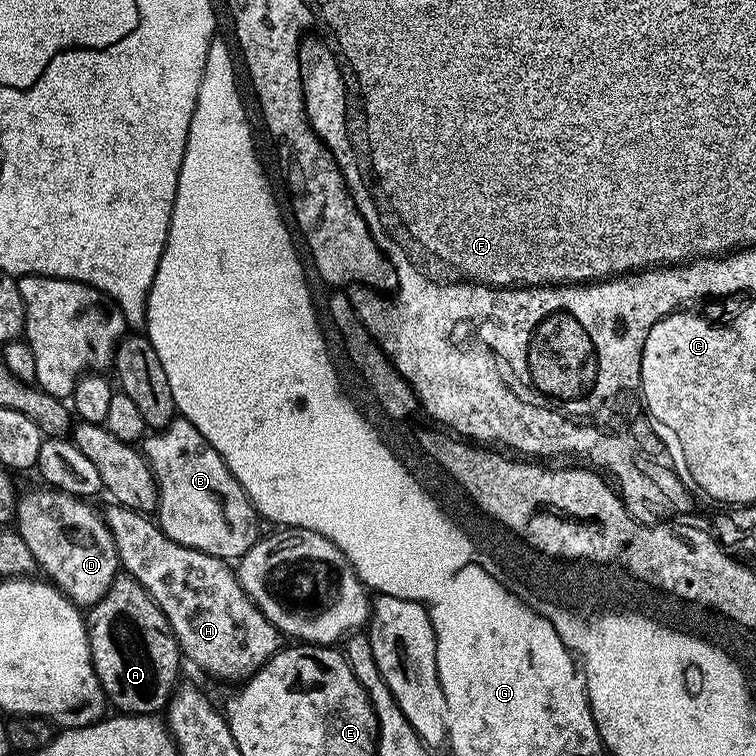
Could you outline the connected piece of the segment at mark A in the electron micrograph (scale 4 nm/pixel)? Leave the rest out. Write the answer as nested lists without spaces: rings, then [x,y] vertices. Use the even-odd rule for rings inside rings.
[[[117,574],[110,590],[106,590],[106,594],[102,594],[99,602],[87,609],[86,623],[92,665],[107,703],[111,707],[113,704],[116,707],[113,709],[117,713],[129,716],[150,716],[163,713],[178,684],[176,675],[180,672],[182,653],[166,614],[162,614],[162,610],[154,602],[154,598],[150,598],[150,594],[146,594],[146,590],[134,577]]]

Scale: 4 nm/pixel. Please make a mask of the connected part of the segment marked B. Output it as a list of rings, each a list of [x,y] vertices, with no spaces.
[[[177,415],[165,430],[145,435],[142,451],[160,492],[158,523],[166,538],[219,560],[239,562],[260,539],[262,520],[218,450],[185,416]]]

